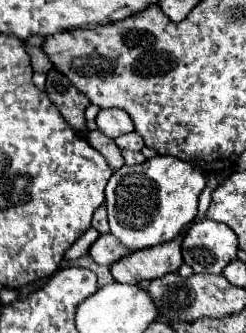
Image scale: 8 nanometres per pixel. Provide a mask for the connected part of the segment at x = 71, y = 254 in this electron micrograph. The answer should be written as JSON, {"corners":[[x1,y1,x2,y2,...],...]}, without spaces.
{"corners":[[89,228,83,236,79,236,79,240,75,240,75,244,65,252,65,260,75,260,79,256,87,254,87,248,99,238,99,232,95,228]]}

